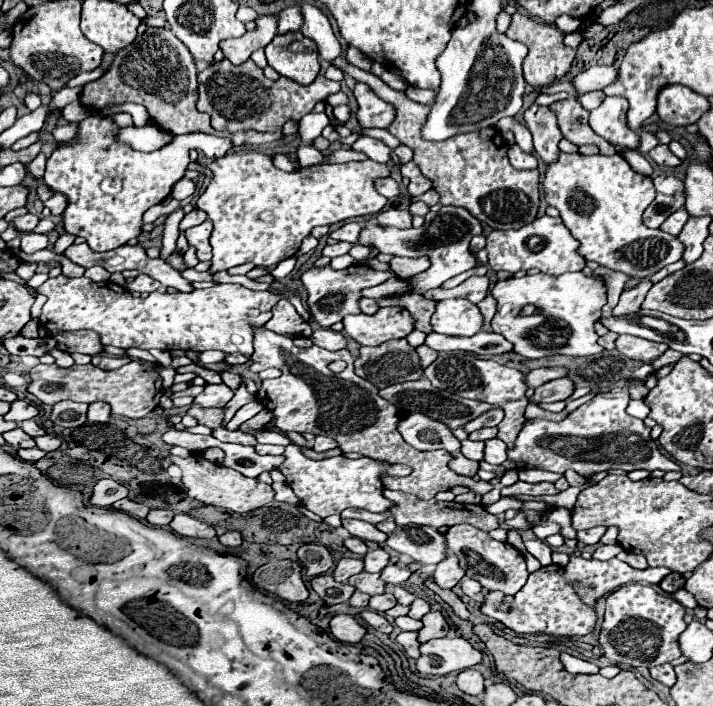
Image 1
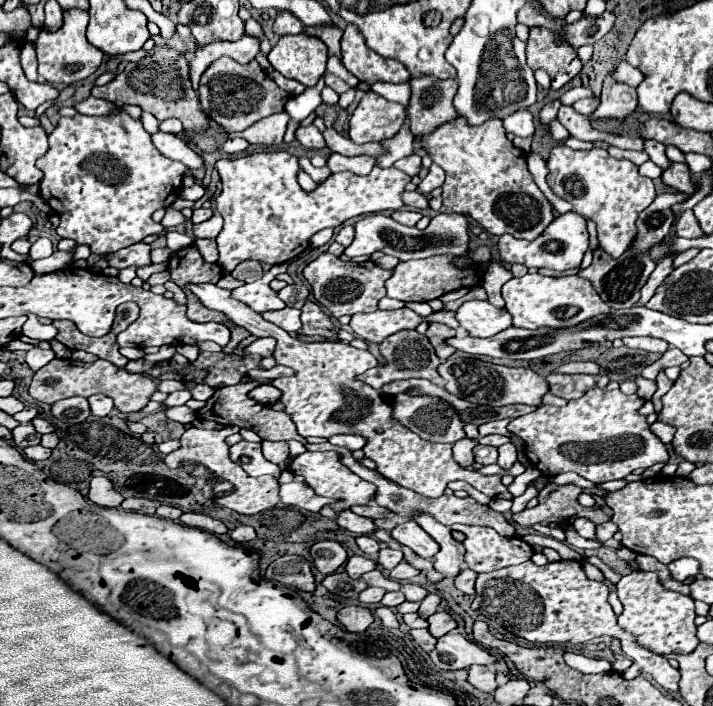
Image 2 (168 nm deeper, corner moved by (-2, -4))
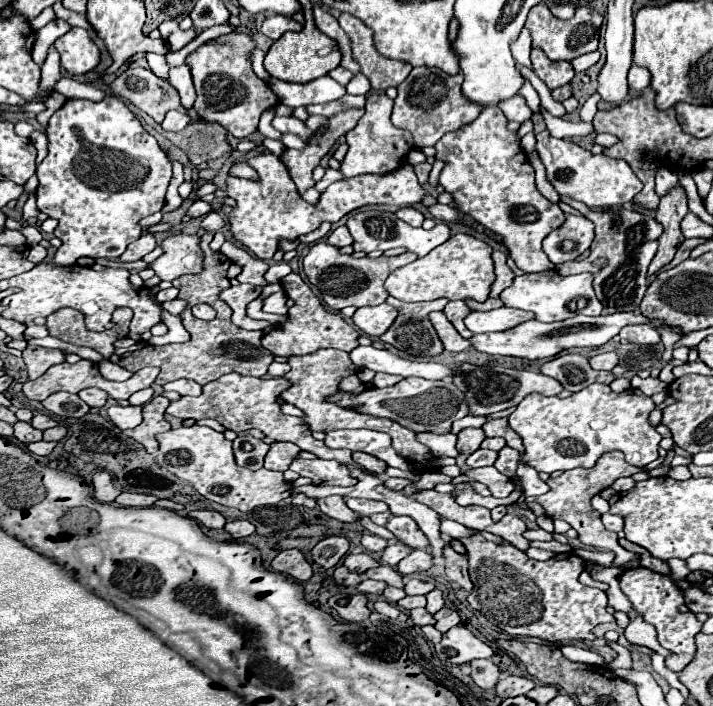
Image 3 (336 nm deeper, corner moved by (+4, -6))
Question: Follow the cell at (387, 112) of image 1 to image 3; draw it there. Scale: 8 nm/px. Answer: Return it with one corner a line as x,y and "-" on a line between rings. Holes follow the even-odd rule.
385,92
371,94
367,98
365,114
359,120
359,124
347,134
347,146
349,152
345,160
341,162
341,172
351,178
351,176
361,176
361,174
387,174
397,170
399,166
405,164
405,156
415,150
413,136
409,132
403,132
393,126
391,122
391,110
393,110
393,100

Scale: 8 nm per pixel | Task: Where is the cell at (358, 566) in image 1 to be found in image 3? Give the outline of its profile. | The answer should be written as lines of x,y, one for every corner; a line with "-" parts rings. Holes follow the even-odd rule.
361,552
361,554
347,554
345,556
345,562
343,562
351,572
367,572
369,568
375,568
379,566
379,562
375,558
371,558
367,552

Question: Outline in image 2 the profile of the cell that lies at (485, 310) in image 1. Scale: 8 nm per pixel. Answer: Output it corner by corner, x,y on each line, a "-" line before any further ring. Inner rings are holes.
495,262
495,264
491,264
491,266
485,270
485,276
483,276
485,284
483,284
483,288
485,288
485,292
487,292
487,302
489,302
489,304
493,304
493,306
497,306
497,308
505,306
505,304
503,304
503,298
501,298
501,286
503,286
507,280
511,280
511,278
513,278
511,272
509,272
501,262

